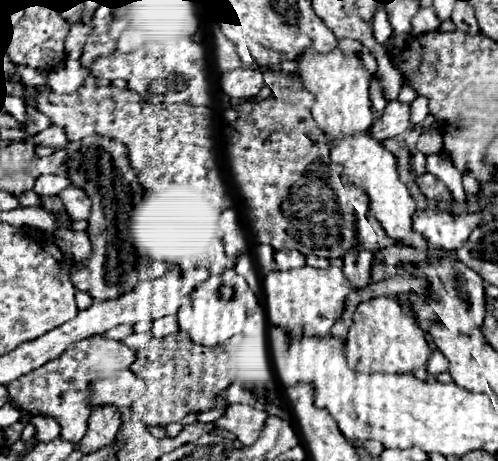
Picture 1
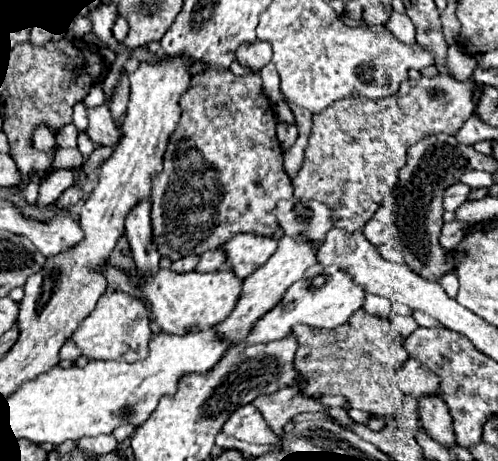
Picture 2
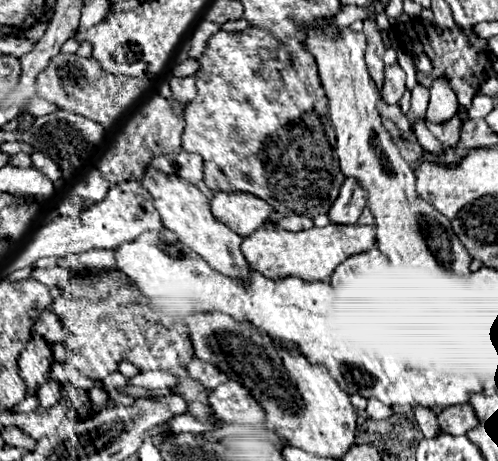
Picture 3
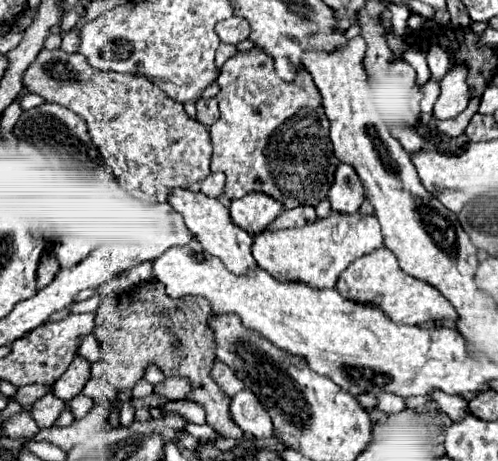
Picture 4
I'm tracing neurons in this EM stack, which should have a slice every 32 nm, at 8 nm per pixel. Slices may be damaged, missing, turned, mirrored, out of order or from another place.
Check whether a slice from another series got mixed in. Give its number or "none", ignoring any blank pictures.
none

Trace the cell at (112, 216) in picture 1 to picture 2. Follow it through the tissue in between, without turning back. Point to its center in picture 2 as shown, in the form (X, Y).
(410, 223)

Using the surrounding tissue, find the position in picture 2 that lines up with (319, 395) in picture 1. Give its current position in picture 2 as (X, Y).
(171, 382)

